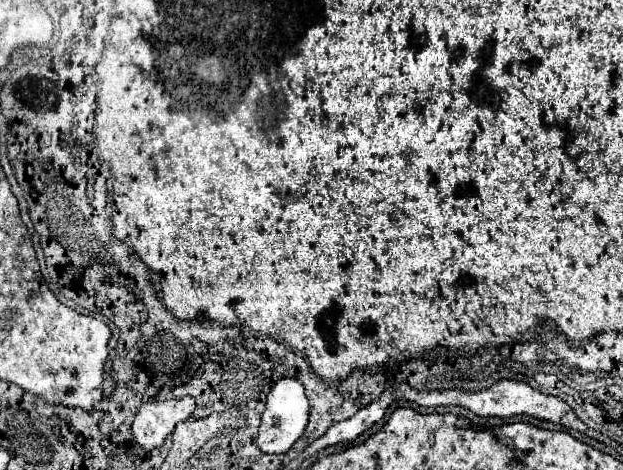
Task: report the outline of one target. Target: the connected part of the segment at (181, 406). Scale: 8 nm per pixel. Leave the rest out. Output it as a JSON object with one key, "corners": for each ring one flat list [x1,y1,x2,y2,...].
{"corners":[[182,397,176,401,144,403,138,409,136,419,132,423,136,443,146,451,160,447,166,441,166,437,174,431,174,427,192,415,194,407,196,405,192,397]]}

